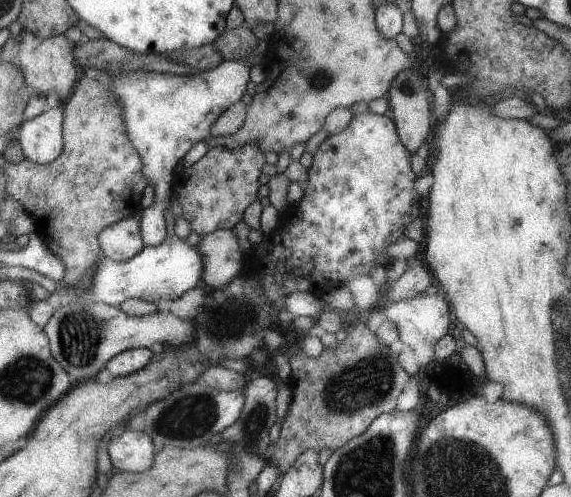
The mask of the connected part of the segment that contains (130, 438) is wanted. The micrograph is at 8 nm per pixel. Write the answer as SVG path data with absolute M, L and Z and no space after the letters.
M137 427L126 428L108 444L112 466L134 474L150 470L150 466L153 465L152 445L153 440L150 436Z

